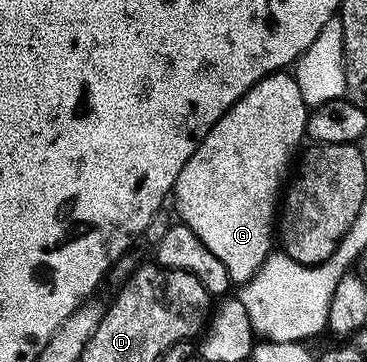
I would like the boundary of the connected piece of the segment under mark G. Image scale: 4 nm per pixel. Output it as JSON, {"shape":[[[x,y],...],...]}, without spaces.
{"shape":[[[281,70],[265,75],[259,83],[252,85],[252,89],[248,89],[248,93],[244,93],[244,97],[240,97],[240,101],[230,106],[216,125],[212,125],[196,153],[192,153],[184,169],[180,169],[180,177],[176,177],[172,200],[176,215],[178,210],[177,218],[192,229],[192,233],[196,233],[196,237],[200,237],[200,241],[220,257],[220,261],[224,261],[231,284],[247,283],[272,254],[273,247],[270,246],[276,243],[276,216],[280,211],[284,180],[303,146],[302,139],[307,138],[307,118],[308,108],[293,74]]]}

